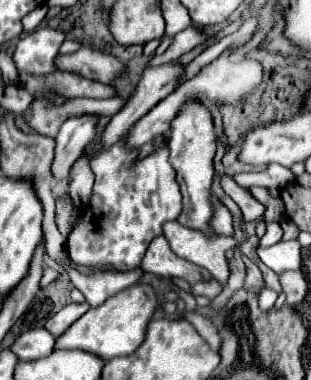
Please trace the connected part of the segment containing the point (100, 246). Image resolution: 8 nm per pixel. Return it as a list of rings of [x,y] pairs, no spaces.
[[[110,116],[98,118],[96,136],[86,146],[96,182],[88,206],[82,210],[76,228],[68,236],[66,250],[78,266],[96,272],[128,272],[142,264],[150,242],[156,236],[162,236],[162,226],[178,220],[182,212],[182,194],[170,164],[168,140],[146,158],[140,158],[138,148],[126,148],[126,134],[116,144],[104,148],[102,132],[108,122]]]

